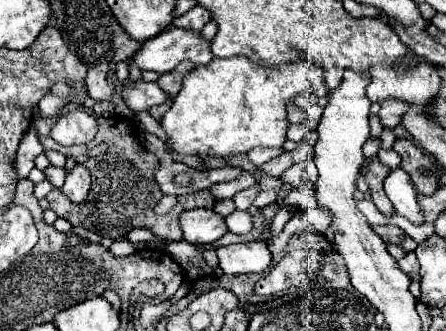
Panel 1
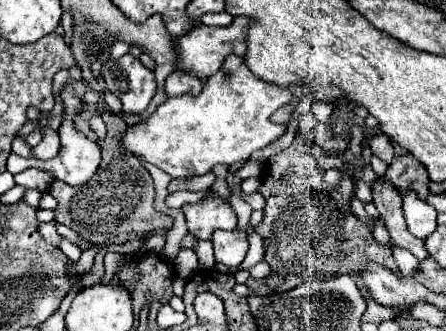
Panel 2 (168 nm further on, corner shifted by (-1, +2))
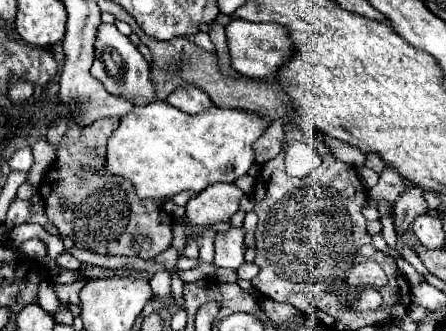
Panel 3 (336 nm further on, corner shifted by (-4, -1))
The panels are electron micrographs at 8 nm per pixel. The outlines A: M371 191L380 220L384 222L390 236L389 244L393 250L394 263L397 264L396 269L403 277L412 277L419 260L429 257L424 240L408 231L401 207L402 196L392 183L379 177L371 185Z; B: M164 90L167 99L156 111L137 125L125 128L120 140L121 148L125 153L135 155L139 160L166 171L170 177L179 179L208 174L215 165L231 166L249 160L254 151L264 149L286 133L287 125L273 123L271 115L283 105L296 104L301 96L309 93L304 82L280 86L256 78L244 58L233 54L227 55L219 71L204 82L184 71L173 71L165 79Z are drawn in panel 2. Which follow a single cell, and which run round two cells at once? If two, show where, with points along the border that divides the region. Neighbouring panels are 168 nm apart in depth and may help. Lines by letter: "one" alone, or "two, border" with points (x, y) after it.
A: two, border (391, 245), (409, 250), (419, 259)
B: two, border (203, 82), (201, 89), (196, 94), (184, 93), (167, 98)

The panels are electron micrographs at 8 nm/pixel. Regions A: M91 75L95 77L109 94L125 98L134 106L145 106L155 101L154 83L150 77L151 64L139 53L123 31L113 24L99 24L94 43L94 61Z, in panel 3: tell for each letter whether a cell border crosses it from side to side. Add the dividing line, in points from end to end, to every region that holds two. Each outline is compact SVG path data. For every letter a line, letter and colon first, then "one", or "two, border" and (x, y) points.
A: one

